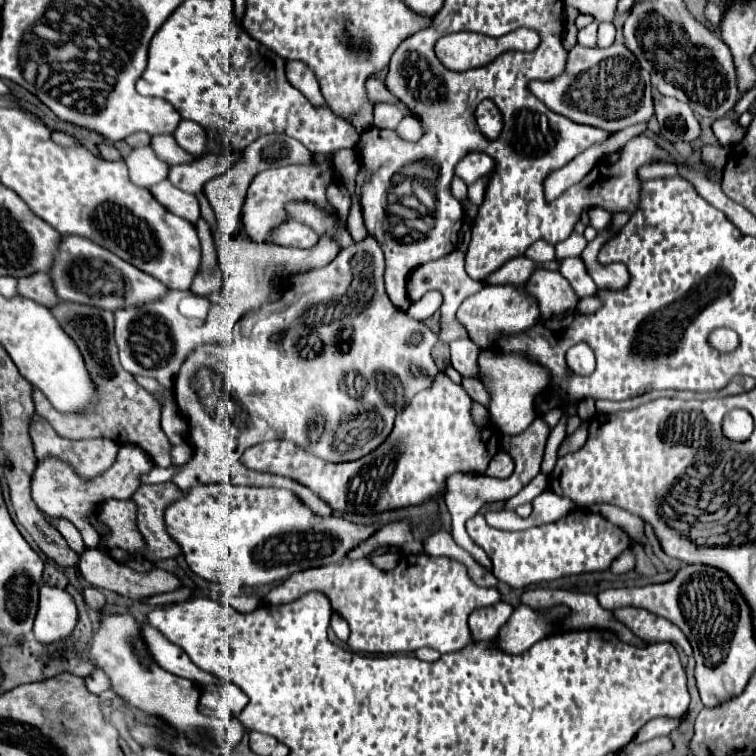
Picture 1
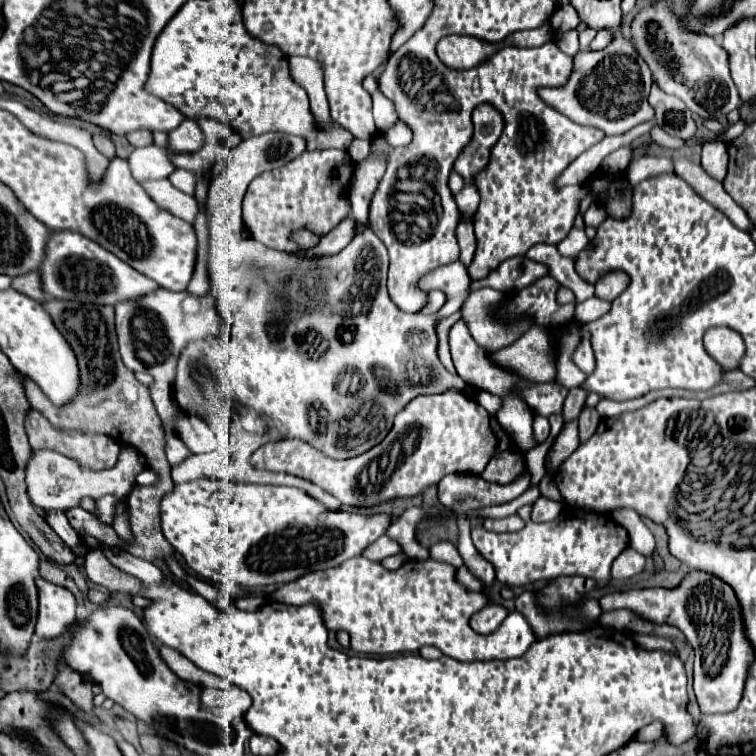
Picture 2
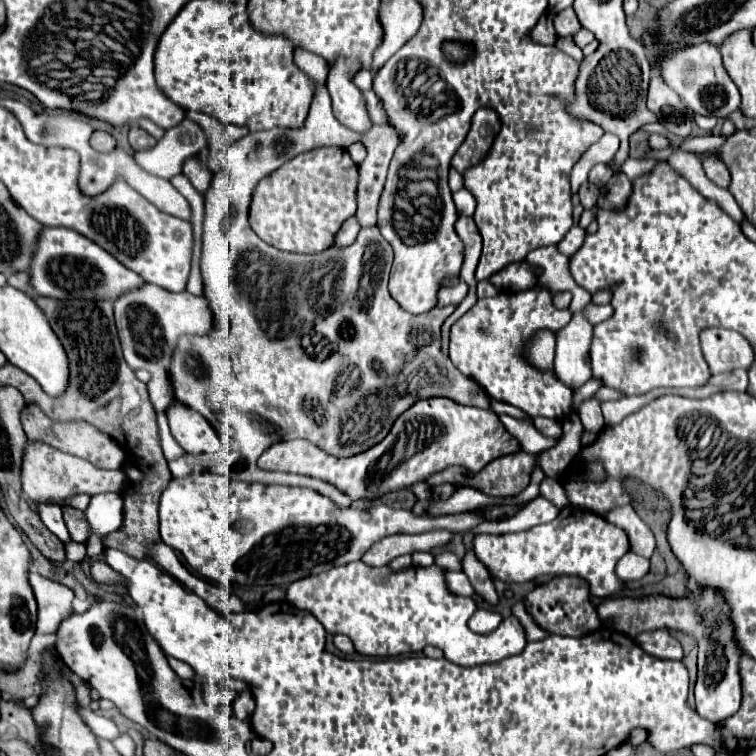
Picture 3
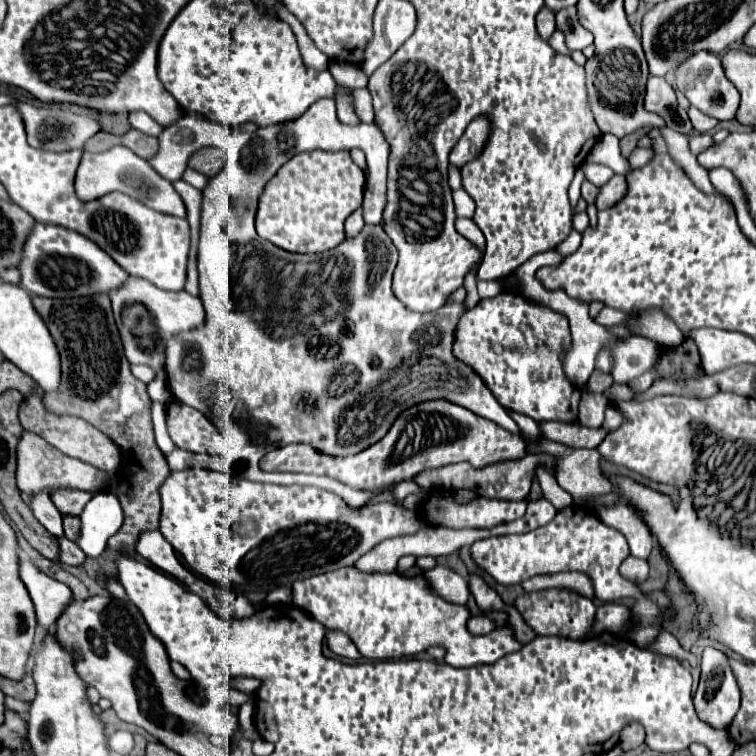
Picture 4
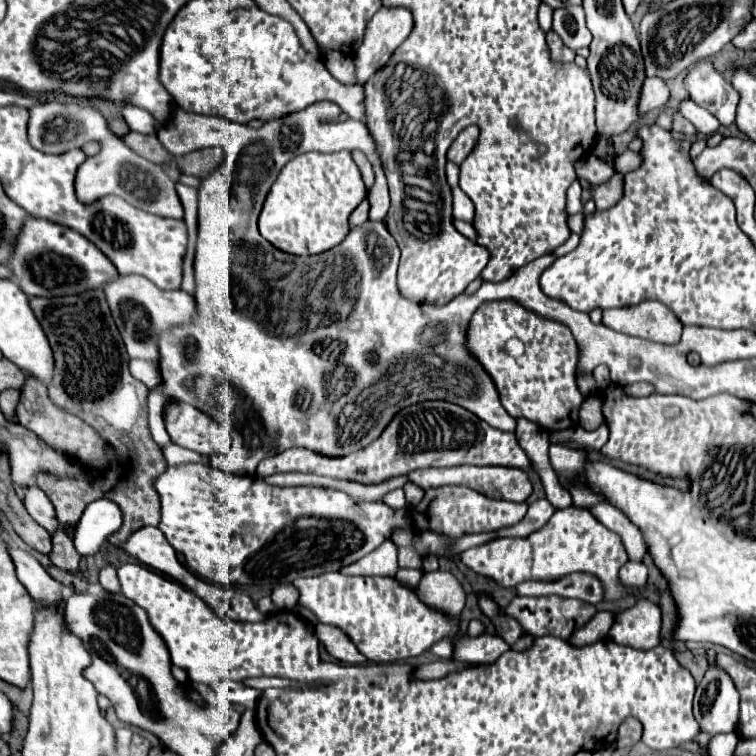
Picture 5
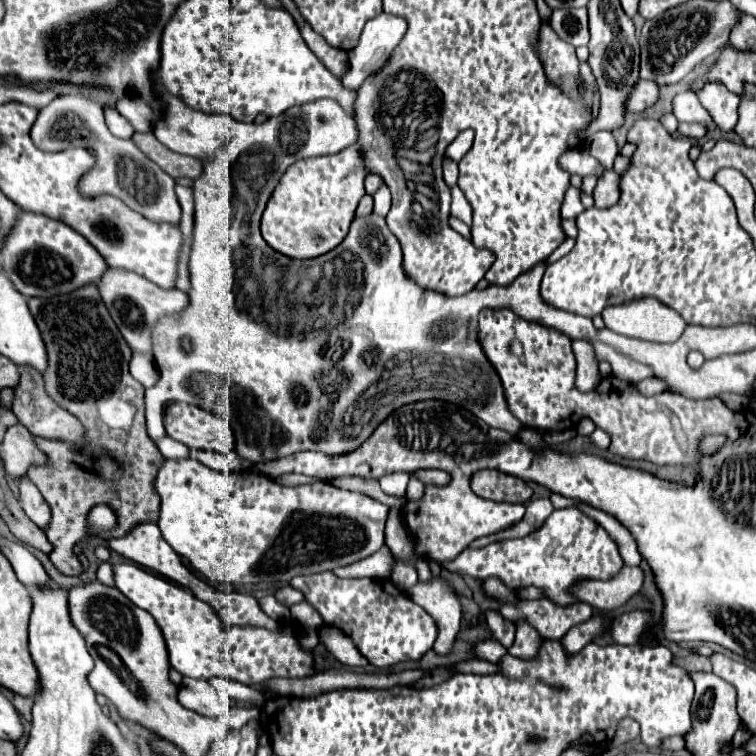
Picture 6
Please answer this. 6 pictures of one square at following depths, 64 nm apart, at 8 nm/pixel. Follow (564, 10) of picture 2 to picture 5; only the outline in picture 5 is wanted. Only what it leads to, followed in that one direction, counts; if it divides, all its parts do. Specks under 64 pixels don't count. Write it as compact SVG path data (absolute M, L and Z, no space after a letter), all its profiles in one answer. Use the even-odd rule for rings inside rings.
M552 30L546 32L546 44L550 48L550 58L554 62L574 62L574 58L576 58L574 50L568 50L564 46L564 42L560 40L560 36L556 36L556 32L552 32Z

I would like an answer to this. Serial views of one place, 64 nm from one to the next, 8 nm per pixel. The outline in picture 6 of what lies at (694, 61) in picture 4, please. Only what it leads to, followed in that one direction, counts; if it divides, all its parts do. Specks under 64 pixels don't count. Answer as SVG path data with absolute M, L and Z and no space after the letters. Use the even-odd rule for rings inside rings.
M706 84L700 92L696 92L700 98L700 104L708 110L712 116L716 128L730 132L736 126L738 120L738 104L740 98L728 92L722 84Z

